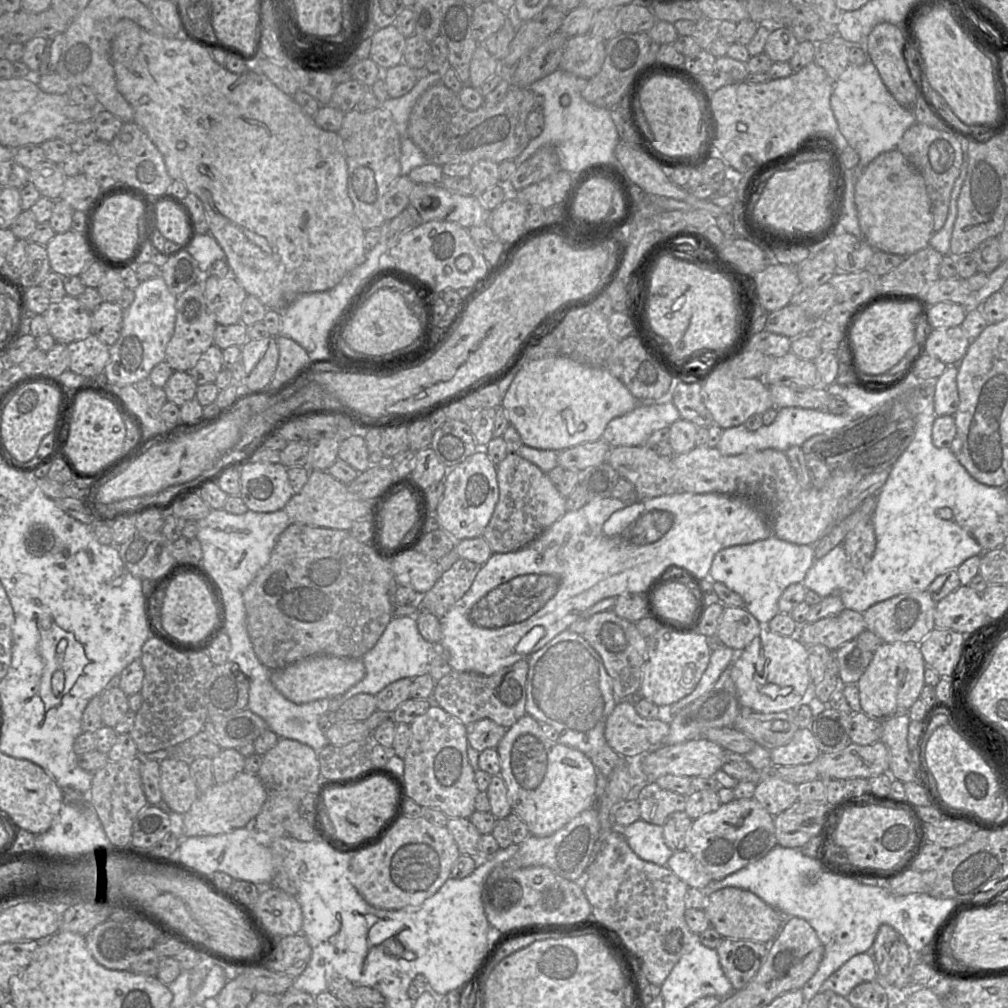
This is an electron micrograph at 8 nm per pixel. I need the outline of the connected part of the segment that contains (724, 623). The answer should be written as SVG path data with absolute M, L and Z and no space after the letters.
M725 606L716 641L738 653L747 648L765 627L744 607Z

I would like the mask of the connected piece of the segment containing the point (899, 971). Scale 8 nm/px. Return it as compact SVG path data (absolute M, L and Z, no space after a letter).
M882 924L871 948L877 969L877 979L884 987L904 988L911 985L915 953L904 937L888 924Z

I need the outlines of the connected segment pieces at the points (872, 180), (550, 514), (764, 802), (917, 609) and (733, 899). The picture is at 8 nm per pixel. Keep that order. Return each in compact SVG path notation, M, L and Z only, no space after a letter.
M897 148L868 164L857 180L854 199L862 237L875 250L909 256L929 246L934 223L925 183Z
M515 452L509 453L496 468L499 499L482 536L493 553L514 552L533 542L567 512L567 497L559 492L547 473Z
M764 776L757 783L754 799L775 817L799 801L798 787L776 776Z
M927 590L901 594L878 602L863 613L866 630L879 636L884 643L902 641L905 643L920 644L920 642L936 628L936 603Z
M724 887L710 893L708 905L703 911L710 921L710 927L723 938L753 940L764 944L770 944L777 937L787 918L756 894L736 887Z

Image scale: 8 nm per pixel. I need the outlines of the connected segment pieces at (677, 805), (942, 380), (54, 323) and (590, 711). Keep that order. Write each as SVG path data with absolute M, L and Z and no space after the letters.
M647 782L637 801L640 806L641 820L663 826L669 815L685 812L687 796L664 790L656 783Z
M947 365L943 374L934 381L934 409L937 416L953 415L959 405L957 386L958 365Z
M66 294L59 300L52 300L42 315L46 321L48 333L56 343L68 345L92 334L91 312L77 297Z
M565 630L528 658L526 713L539 723L553 726L559 734L559 743L590 756L606 744L604 736L608 717L618 700L614 696L612 678L600 654L582 635Z

